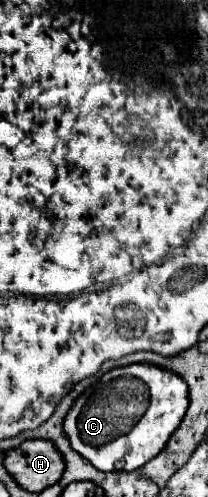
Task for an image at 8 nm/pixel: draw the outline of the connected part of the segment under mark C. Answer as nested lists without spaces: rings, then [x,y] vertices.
[[[147,362],[129,364],[123,368],[113,368],[105,372],[95,386],[87,388],[75,400],[63,426],[67,428],[71,446],[79,454],[83,454],[83,458],[87,458],[95,468],[103,472],[111,472],[111,470],[131,472],[141,468],[145,462],[155,458],[165,448],[171,434],[179,428],[187,408],[189,408],[189,388],[179,374],[167,368],[161,368],[157,364],[147,364]]]

